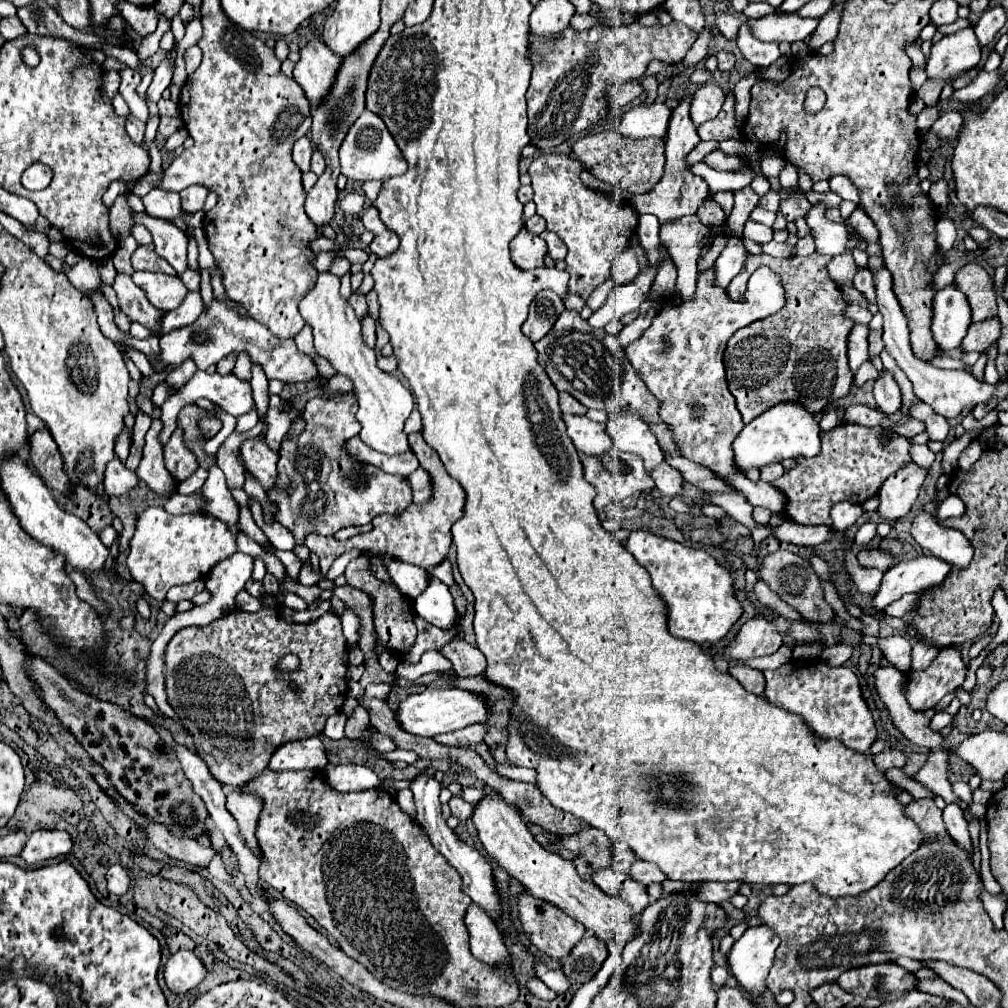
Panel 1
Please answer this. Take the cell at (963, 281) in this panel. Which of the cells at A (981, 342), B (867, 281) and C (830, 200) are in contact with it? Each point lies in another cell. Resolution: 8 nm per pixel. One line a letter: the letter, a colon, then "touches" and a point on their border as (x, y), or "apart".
A: touches (984, 318)
B: apart
C: apart

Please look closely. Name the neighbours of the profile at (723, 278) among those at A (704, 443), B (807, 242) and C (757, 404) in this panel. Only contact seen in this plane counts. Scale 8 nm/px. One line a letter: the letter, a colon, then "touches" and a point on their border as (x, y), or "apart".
A: touches (715, 279)
B: apart
C: touches (738, 272)

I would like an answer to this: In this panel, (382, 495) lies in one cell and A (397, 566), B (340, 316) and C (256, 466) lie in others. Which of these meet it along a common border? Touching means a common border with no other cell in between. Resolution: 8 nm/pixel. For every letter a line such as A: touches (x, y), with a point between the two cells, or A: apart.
A: apart
B: touches (356, 412)
C: touches (277, 474)

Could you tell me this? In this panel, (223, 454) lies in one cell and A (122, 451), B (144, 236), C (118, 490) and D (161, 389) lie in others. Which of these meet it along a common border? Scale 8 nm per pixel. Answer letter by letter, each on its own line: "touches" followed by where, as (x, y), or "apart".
A: apart
B: apart
C: apart
D: apart

